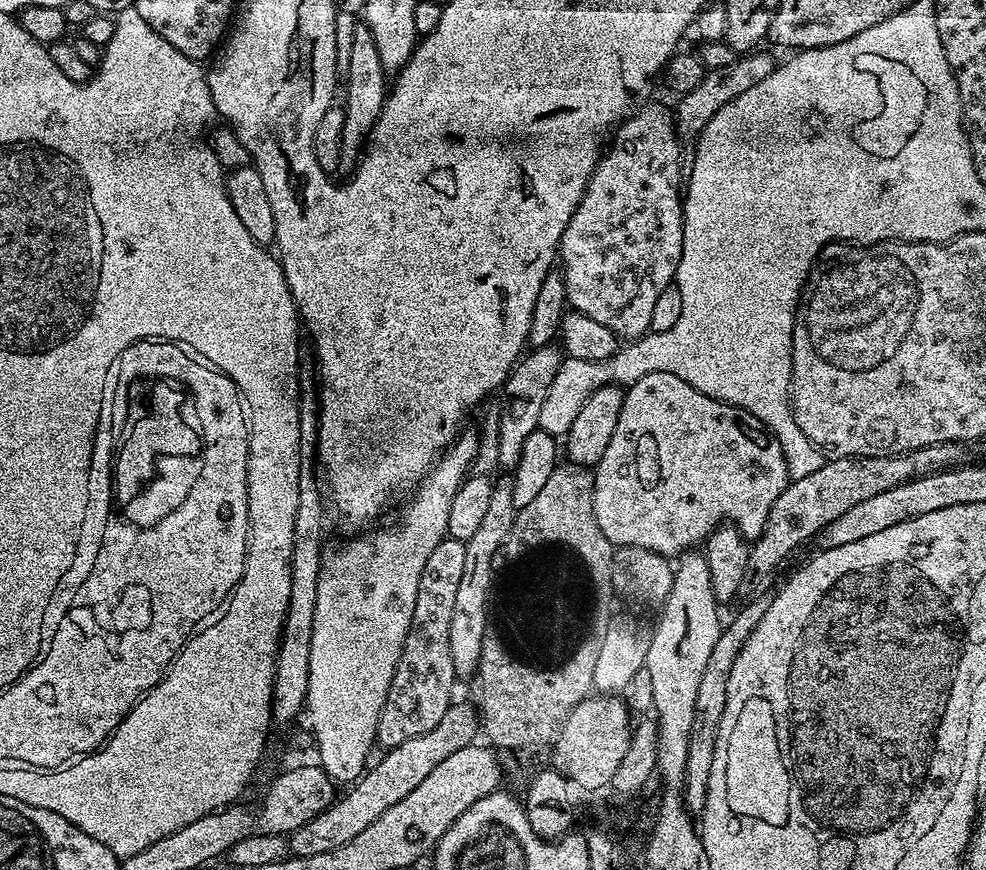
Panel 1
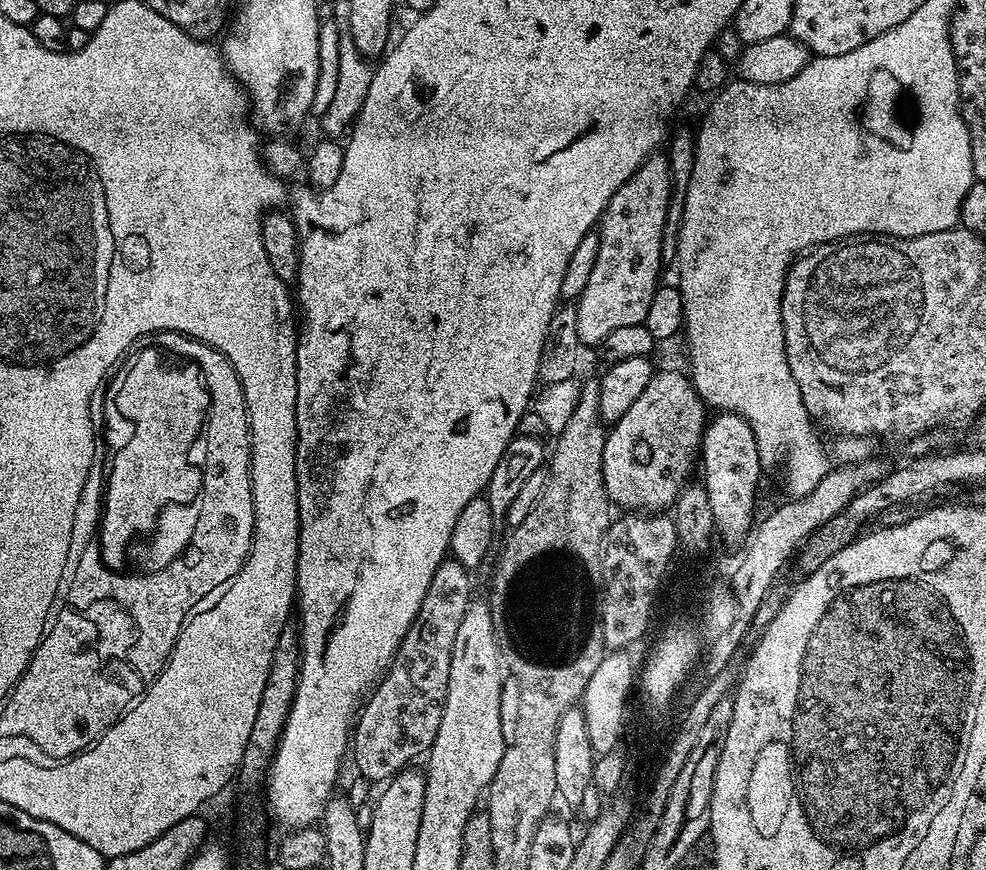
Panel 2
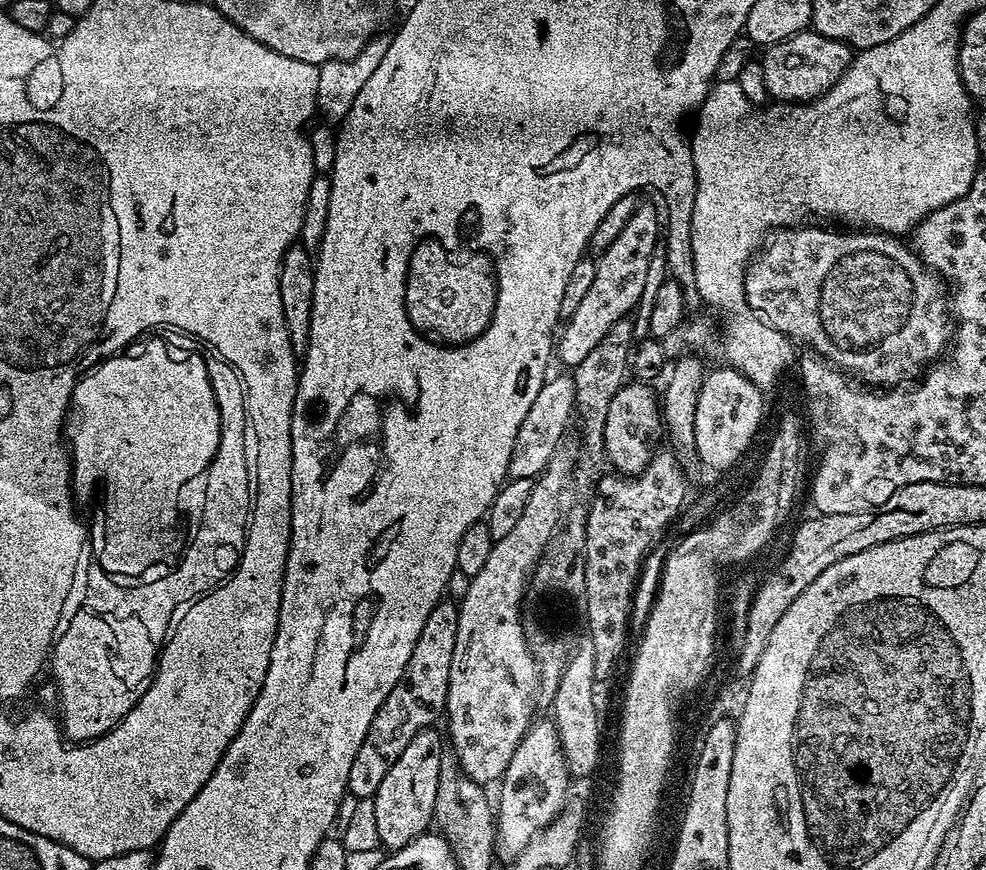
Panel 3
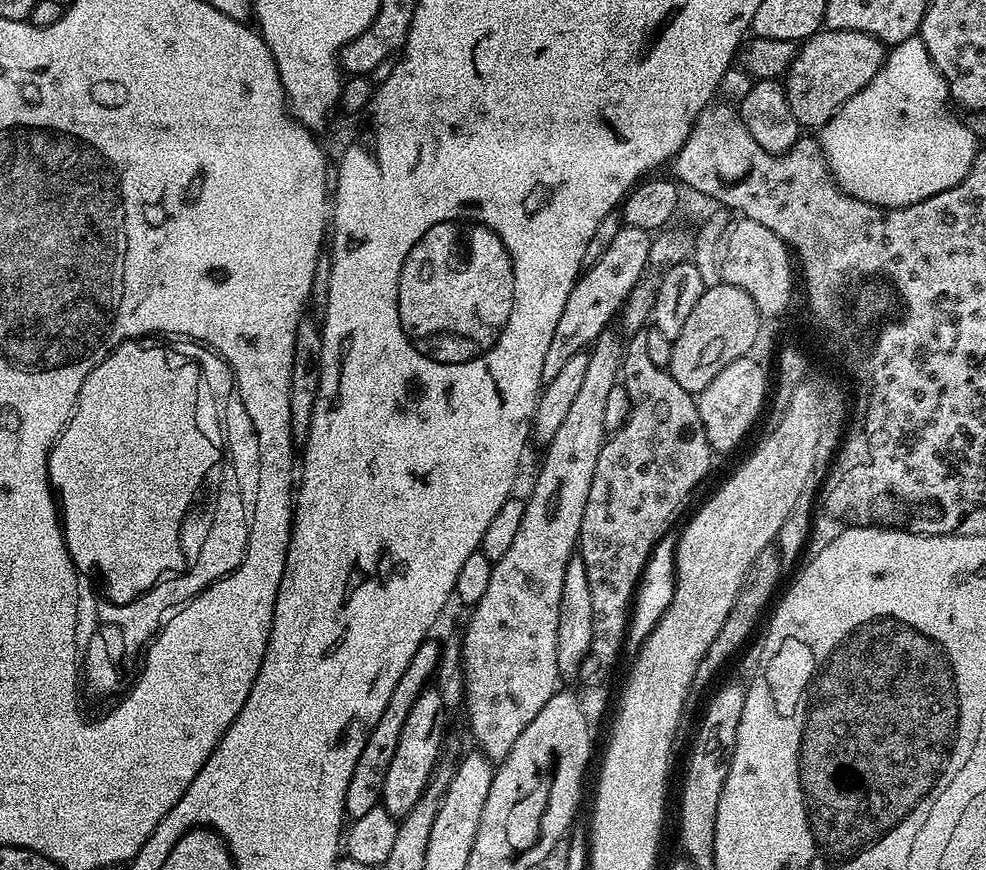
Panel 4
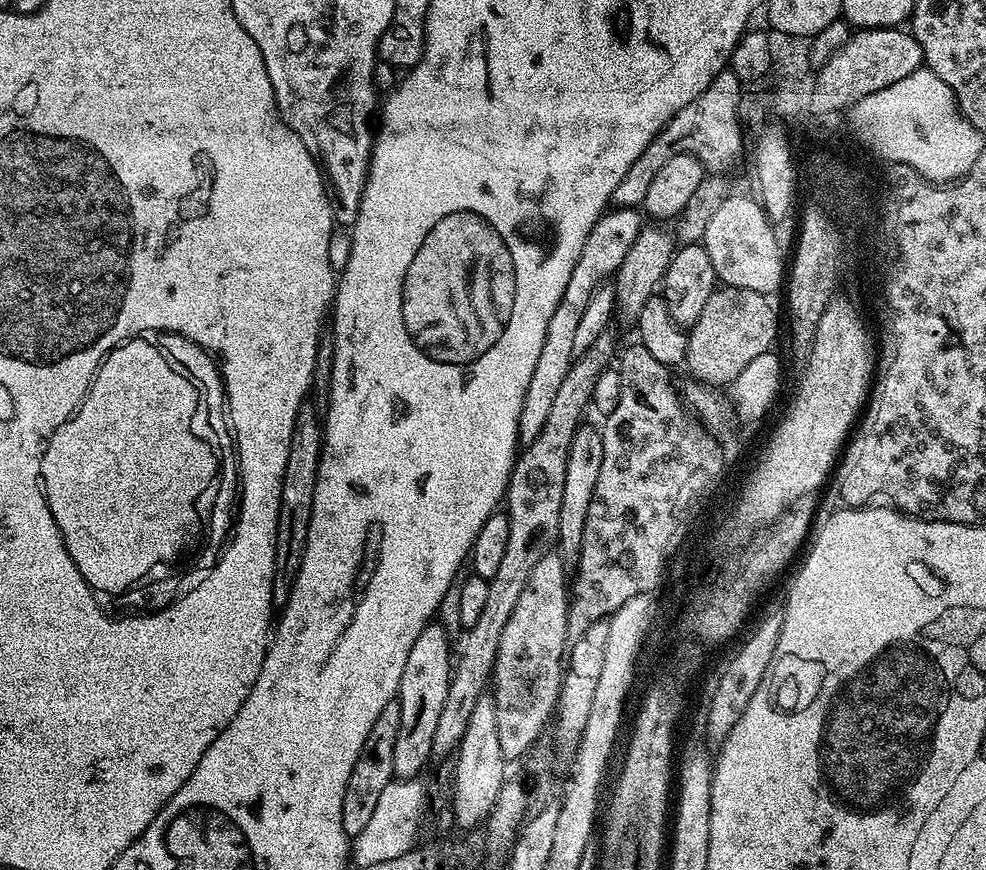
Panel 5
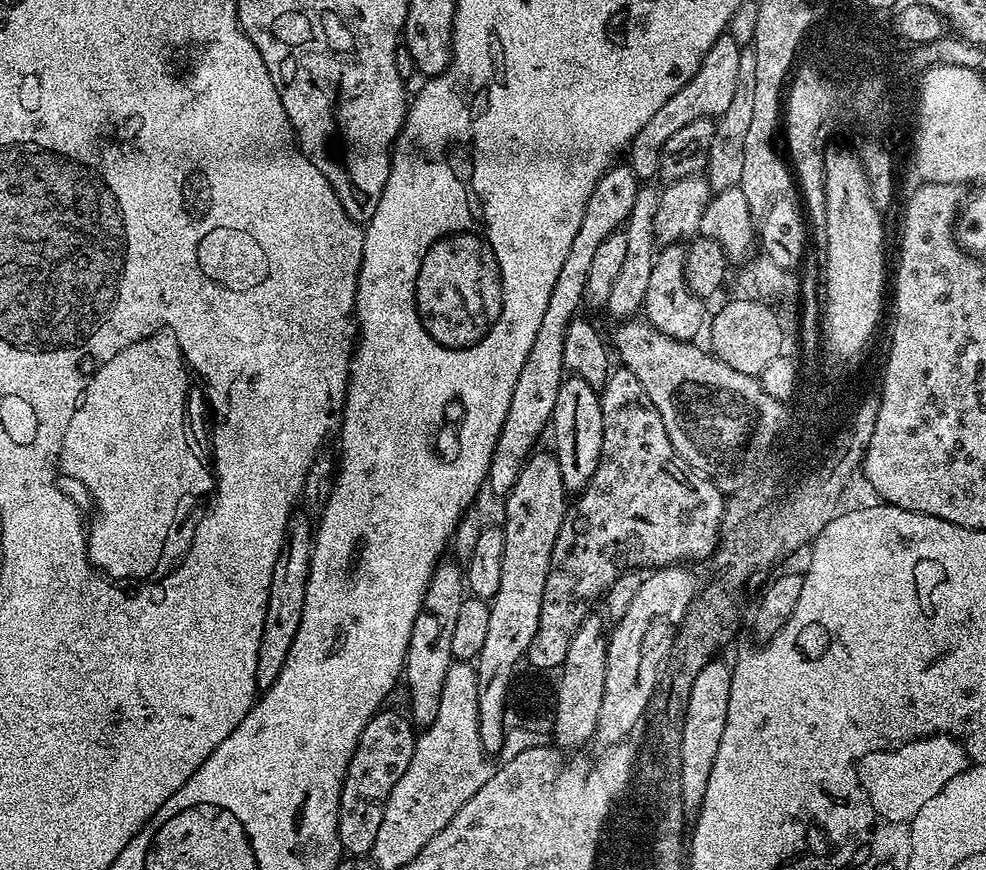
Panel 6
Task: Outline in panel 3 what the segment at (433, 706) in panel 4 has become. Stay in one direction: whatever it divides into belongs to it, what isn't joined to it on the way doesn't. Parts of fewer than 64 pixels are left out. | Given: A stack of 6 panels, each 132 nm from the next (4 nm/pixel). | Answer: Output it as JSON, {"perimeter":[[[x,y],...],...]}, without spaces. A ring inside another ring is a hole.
{"perimeter":[[[435,727],[427,728],[410,741],[410,746],[402,750],[398,762],[390,766],[386,778],[382,778],[382,786],[378,786],[376,795],[371,797],[378,838],[385,849],[388,847],[388,850],[395,850],[406,846],[423,832],[429,831],[433,823],[439,760],[446,751],[445,745],[440,745],[440,736],[436,731]]]}

